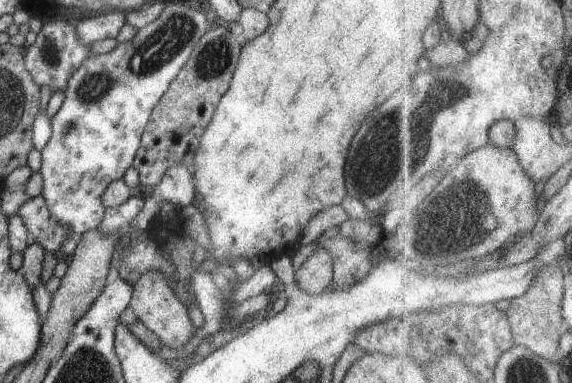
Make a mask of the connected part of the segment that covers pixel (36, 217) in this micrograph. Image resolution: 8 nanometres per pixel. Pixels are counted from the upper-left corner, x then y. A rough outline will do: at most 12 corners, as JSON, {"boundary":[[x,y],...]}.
{"boundary":[[41,195],[19,208],[25,226],[46,252],[58,254],[69,236]]}

